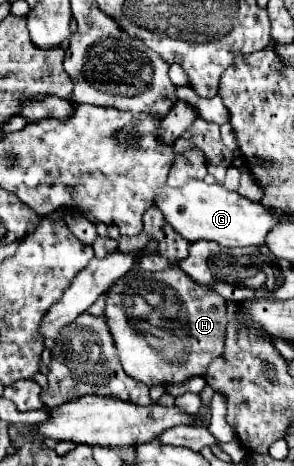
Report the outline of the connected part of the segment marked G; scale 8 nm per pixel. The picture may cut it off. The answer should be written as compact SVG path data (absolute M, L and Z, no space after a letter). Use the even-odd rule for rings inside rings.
M190 180L180 188L156 188L154 206L164 214L164 220L174 228L174 232L188 242L214 240L226 248L264 246L264 236L278 224L260 202L242 198L238 192L230 192L220 184L206 184L204 180Z

